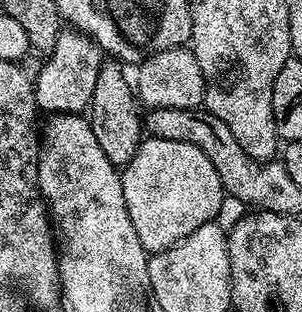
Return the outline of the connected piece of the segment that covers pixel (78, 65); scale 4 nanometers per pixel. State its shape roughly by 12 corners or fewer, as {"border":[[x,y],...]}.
{"border":[[60,30],[35,105],[51,115],[91,106],[105,53],[84,31]]}

